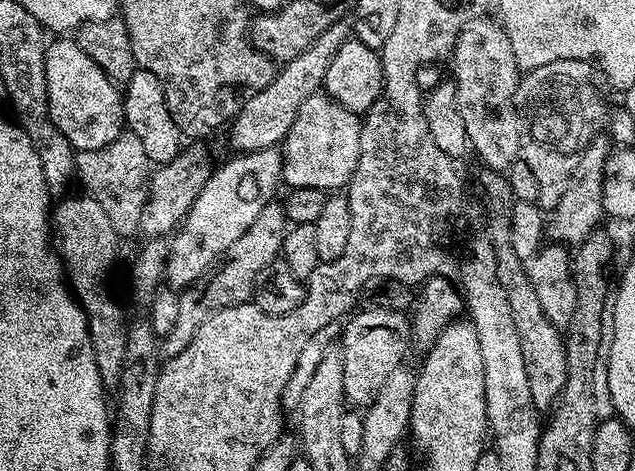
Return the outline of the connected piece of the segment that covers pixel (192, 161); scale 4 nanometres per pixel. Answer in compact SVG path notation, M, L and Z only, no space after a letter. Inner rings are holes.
M190 143L179 151L171 161L157 166L151 172L150 191L146 195L144 215L140 215L140 227L138 228L138 233L143 238L163 238L166 234L178 228L182 218L192 207L192 203L196 203L204 183L208 183L210 178L212 165L202 161L205 157L206 149L202 146L202 143Z

